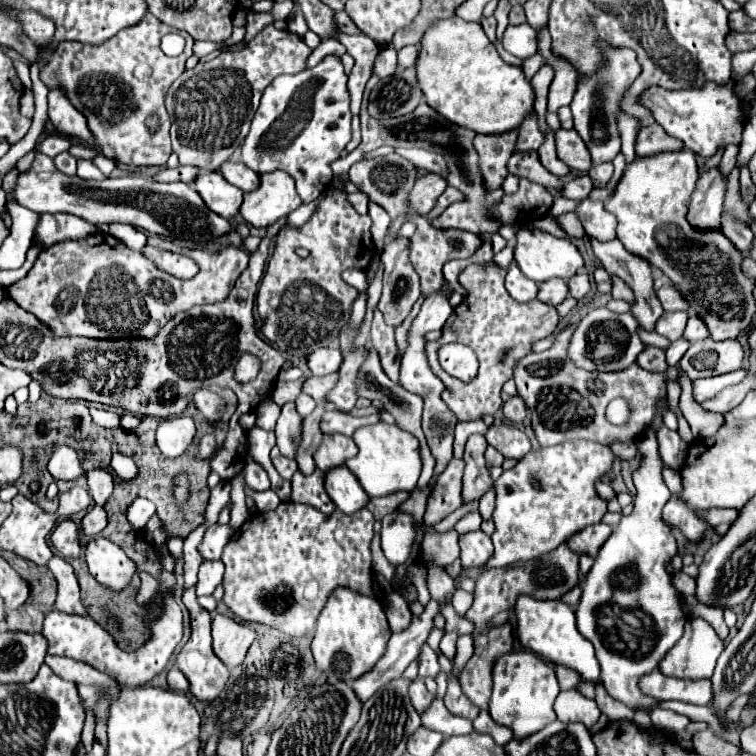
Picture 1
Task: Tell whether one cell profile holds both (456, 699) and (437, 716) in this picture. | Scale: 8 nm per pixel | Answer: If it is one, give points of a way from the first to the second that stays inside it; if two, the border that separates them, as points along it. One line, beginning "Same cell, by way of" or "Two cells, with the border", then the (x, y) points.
Two cells, with the border (444, 700), (445, 706), (456, 717), (466, 717), (467, 720), (472, 721)

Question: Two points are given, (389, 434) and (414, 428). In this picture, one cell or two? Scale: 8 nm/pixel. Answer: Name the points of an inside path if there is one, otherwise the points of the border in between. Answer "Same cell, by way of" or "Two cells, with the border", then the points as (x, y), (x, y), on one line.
Two cells, with the border (396, 424), (399, 428), (410, 432), (415, 438), (419, 439), (423, 467), (418, 487)

